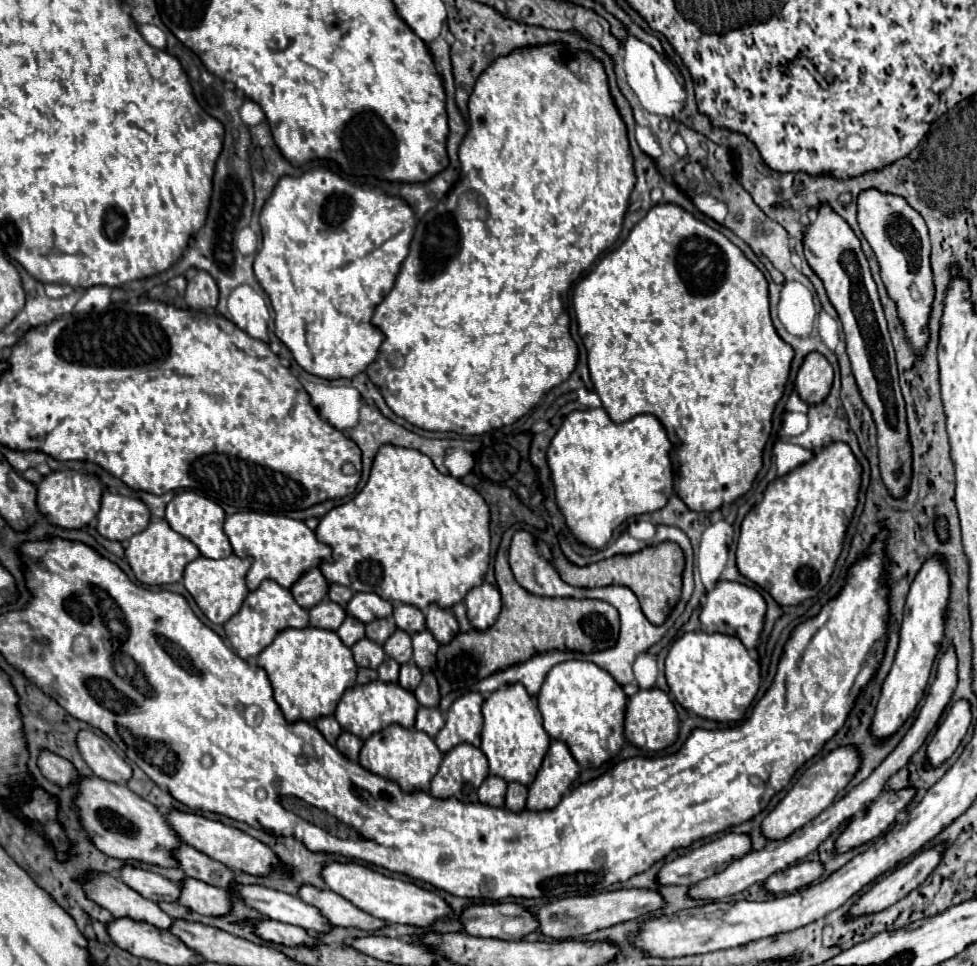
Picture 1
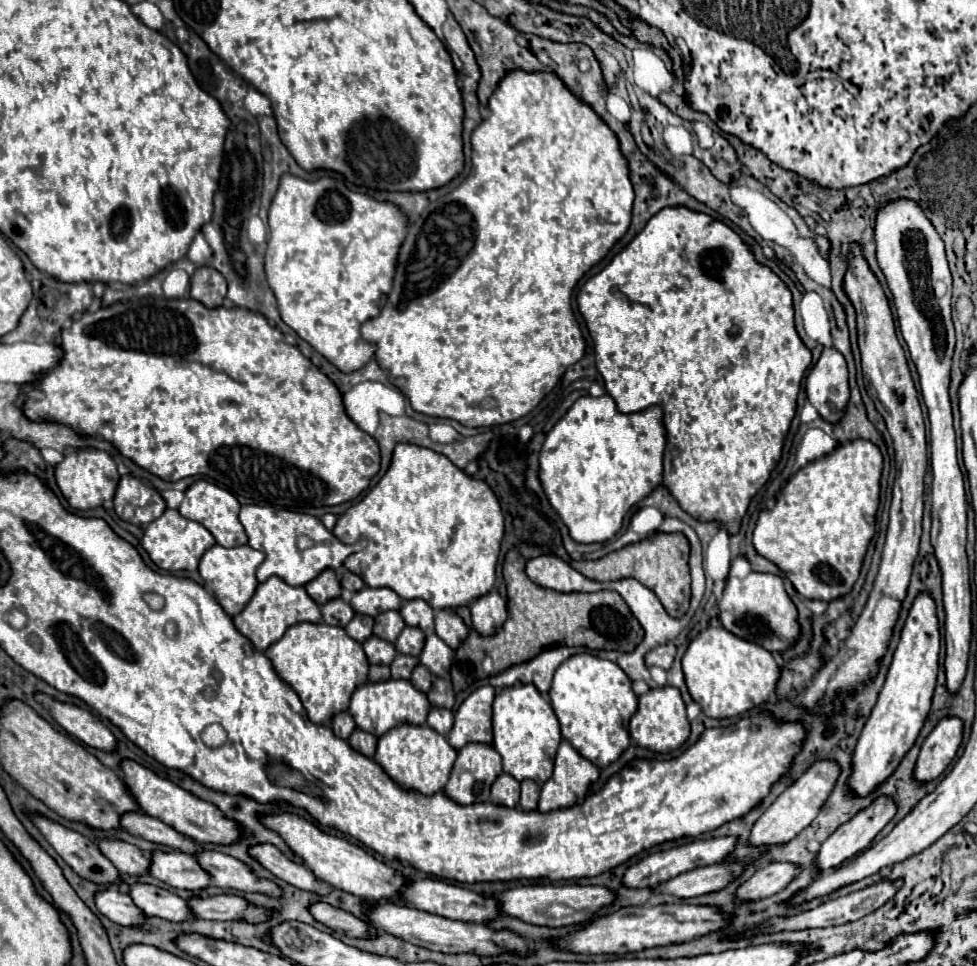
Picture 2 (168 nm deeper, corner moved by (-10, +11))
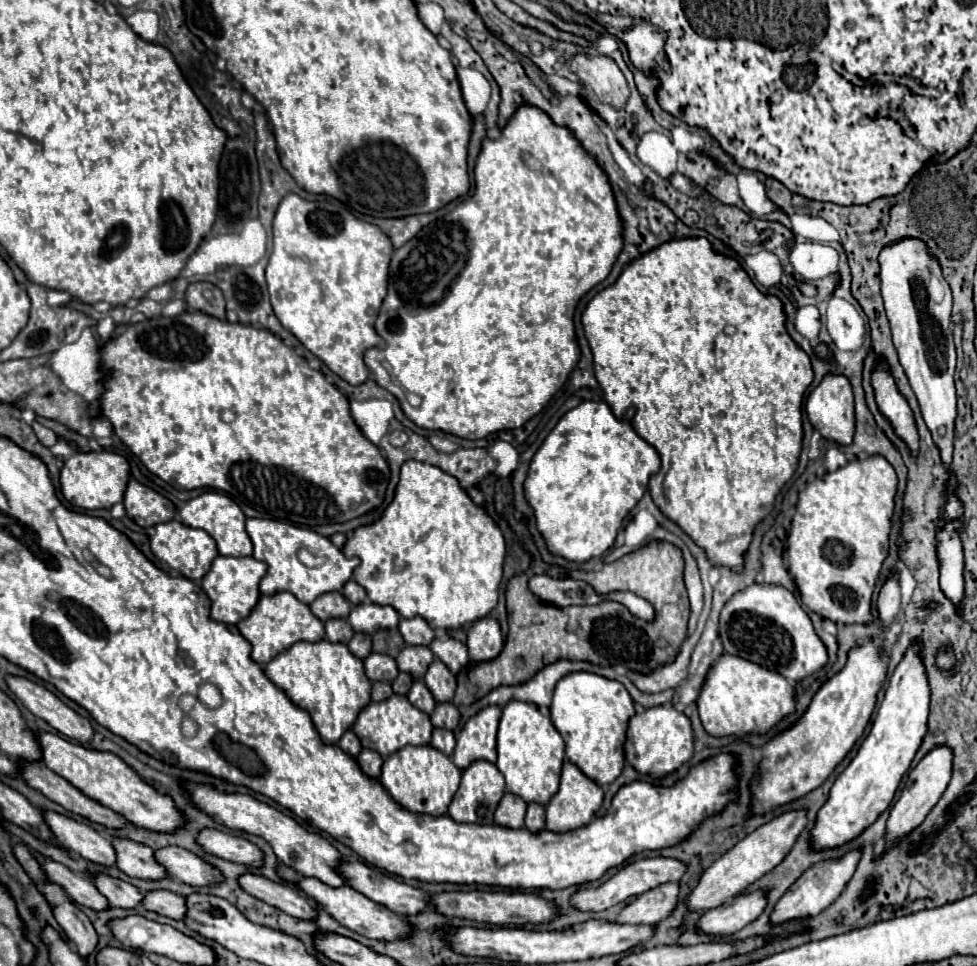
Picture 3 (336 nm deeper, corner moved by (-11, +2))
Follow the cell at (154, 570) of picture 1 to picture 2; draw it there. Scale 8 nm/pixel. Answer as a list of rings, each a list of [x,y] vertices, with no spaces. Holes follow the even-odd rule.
[[[167,509],[159,519],[147,525],[141,543],[157,567],[167,571],[195,571],[203,553],[215,545],[215,537],[201,523],[181,517],[175,509]]]

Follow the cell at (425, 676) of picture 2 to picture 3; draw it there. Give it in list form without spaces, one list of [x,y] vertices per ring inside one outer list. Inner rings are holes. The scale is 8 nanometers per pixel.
[[[416,678],[416,680],[414,680],[414,684],[412,684],[410,692],[408,692],[408,700],[410,700],[418,710],[422,710],[422,712],[426,712],[426,714],[430,714],[430,712],[434,710],[434,706],[436,706],[436,700],[434,700],[432,692],[426,688],[426,684],[424,684],[422,678]]]

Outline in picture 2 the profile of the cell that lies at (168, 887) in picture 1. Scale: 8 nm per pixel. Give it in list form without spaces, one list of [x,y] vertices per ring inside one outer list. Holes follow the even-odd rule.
[[[101,839],[99,851],[117,867],[119,873],[127,875],[147,875],[149,873],[149,859],[145,859],[145,853],[121,839]]]

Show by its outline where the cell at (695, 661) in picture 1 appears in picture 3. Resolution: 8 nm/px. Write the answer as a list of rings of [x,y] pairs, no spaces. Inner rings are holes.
[[[722,654],[714,662],[714,668],[710,668],[710,676],[706,676],[706,684],[698,696],[698,712],[706,732],[712,736],[748,734],[752,730],[766,732],[794,712],[794,688],[778,672],[770,672],[740,656]]]

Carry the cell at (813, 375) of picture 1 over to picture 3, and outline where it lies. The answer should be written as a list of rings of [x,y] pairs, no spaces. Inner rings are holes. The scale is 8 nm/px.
[[[828,374],[824,380],[810,392],[806,400],[806,412],[812,426],[822,434],[822,438],[834,444],[850,444],[854,436],[854,394],[846,376]]]

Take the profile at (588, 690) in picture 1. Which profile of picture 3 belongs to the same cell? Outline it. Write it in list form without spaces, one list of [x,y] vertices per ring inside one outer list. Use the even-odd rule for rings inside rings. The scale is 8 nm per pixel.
[[[592,672],[566,674],[554,690],[550,718],[566,742],[566,758],[598,786],[616,780],[624,768],[624,742],[628,720],[634,716],[634,700],[618,680]]]

